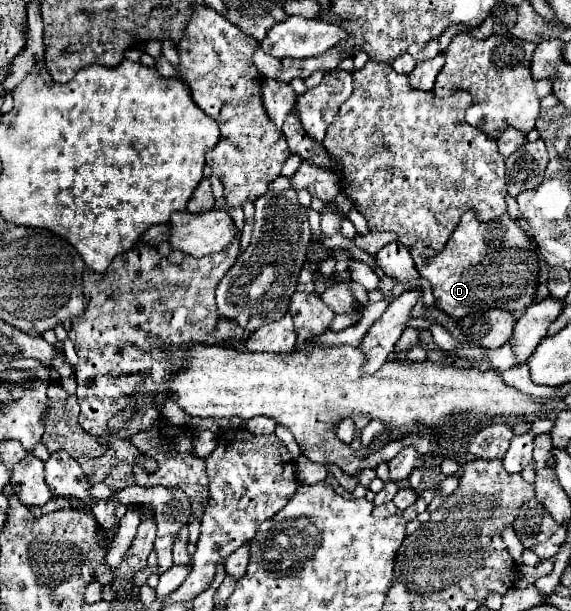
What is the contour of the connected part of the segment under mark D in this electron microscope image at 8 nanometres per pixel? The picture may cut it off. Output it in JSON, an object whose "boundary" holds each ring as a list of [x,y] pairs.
{"boundary":[[[467,211],[443,251],[435,253],[431,247],[423,245],[423,241],[417,241],[409,247],[409,253],[419,275],[431,283],[437,309],[459,319],[469,313],[495,307],[507,309],[509,313],[521,313],[535,303],[541,265],[537,247],[531,243],[533,241],[525,235],[517,221],[507,215],[485,223],[477,219],[475,211]]]}

